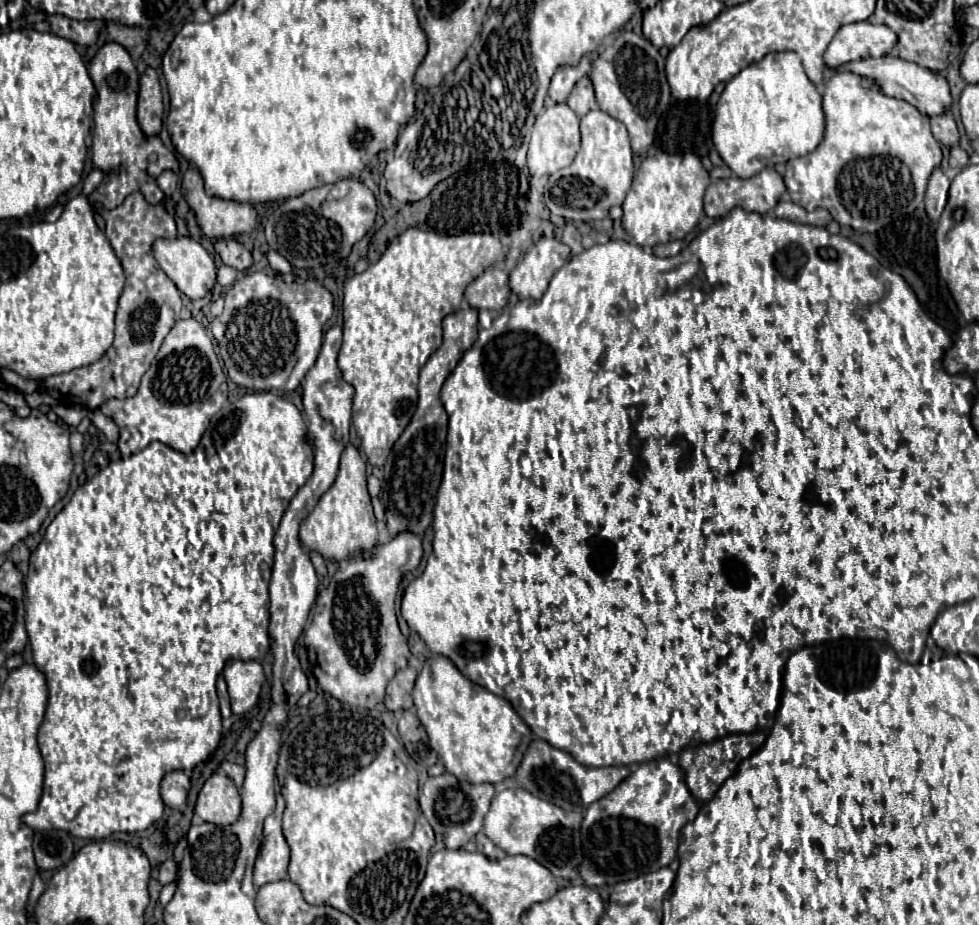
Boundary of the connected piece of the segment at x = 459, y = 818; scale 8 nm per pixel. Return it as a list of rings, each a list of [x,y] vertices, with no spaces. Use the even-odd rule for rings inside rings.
[[[444,772],[442,776],[432,776],[424,782],[420,792],[420,806],[434,832],[442,836],[446,848],[456,850],[462,848],[468,840],[472,840],[476,832],[482,830],[482,822],[494,794],[496,790],[492,784],[466,784]]]

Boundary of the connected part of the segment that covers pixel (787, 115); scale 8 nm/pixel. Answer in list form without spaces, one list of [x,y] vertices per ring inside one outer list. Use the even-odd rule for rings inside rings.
[[[770,52],[760,62],[746,66],[724,88],[712,124],[712,142],[720,158],[738,178],[756,176],[762,168],[772,168],[778,162],[810,154],[824,136],[824,112],[822,96],[808,80],[800,58],[794,52]]]

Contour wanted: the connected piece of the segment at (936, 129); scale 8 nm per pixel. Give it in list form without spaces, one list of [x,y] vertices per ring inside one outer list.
[[[944,114],[944,116],[934,116],[930,120],[932,124],[932,134],[934,138],[946,146],[946,148],[956,148],[960,144],[960,132],[956,126],[956,120],[952,114]]]

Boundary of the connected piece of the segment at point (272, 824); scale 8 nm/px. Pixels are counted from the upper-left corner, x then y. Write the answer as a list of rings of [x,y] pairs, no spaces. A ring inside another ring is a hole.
[[[278,792],[276,810],[264,820],[264,838],[262,838],[260,854],[254,864],[254,886],[256,888],[268,882],[288,878],[290,848],[282,834],[282,812],[284,812],[284,798]]]

